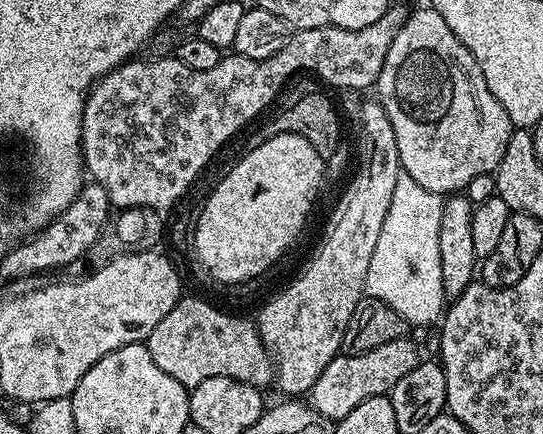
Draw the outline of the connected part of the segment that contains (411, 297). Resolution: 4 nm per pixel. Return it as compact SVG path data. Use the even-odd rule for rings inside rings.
M399 174L397 185L393 185L393 201L389 201L389 213L381 225L381 237L373 248L373 257L369 261L369 273L365 273L364 292L370 298L389 305L409 325L415 323L423 327L440 318L445 311L445 296L441 285L441 248L437 242L437 232L441 229L441 209L444 196L429 189L421 189L413 177Z

